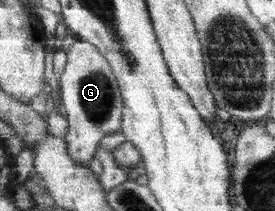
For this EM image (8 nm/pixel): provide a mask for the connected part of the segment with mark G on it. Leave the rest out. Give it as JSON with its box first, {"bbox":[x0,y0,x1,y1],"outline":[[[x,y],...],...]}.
{"bbox":[59,38,124,167],"outline":[[[78,38],[69,49],[66,69],[59,79],[59,85],[62,104],[70,124],[64,139],[71,158],[79,166],[90,167],[101,140],[122,130],[124,100],[116,74],[97,46]]]}

